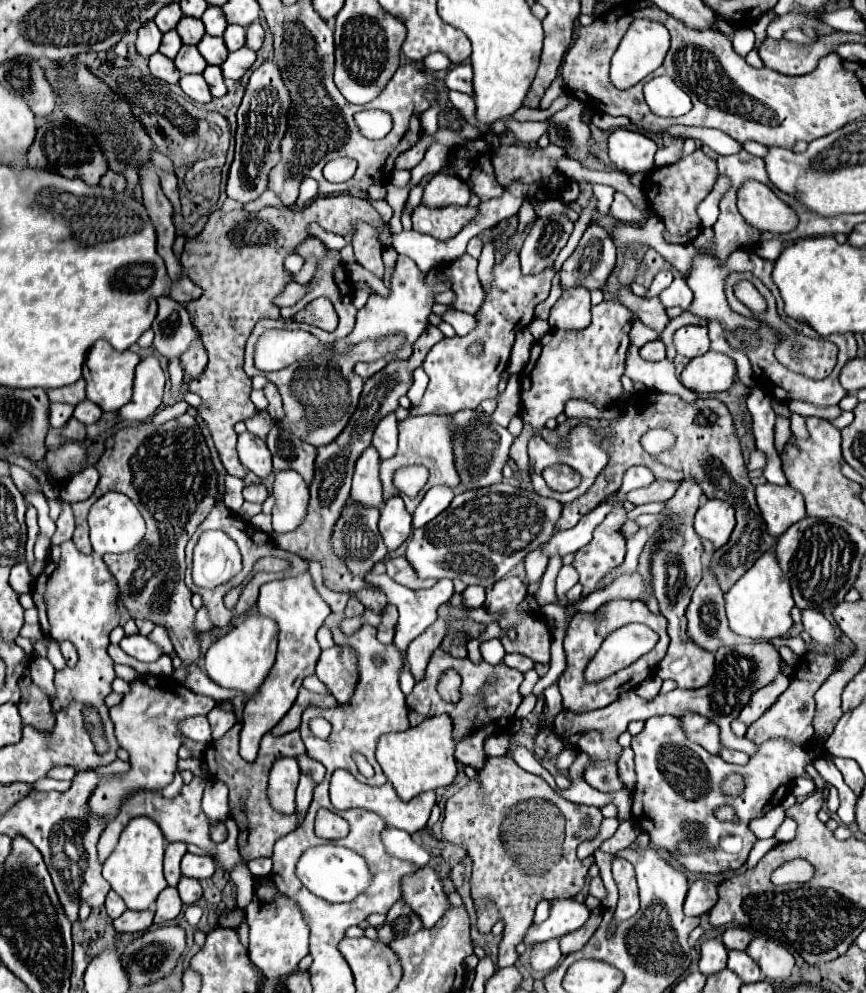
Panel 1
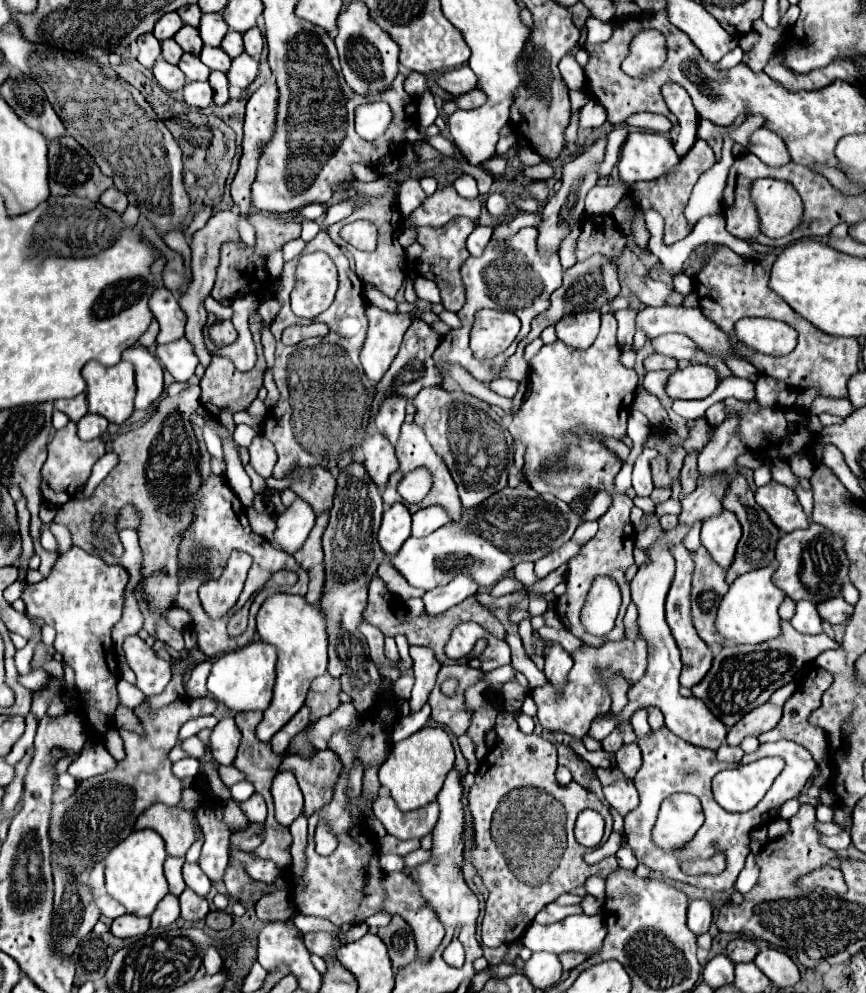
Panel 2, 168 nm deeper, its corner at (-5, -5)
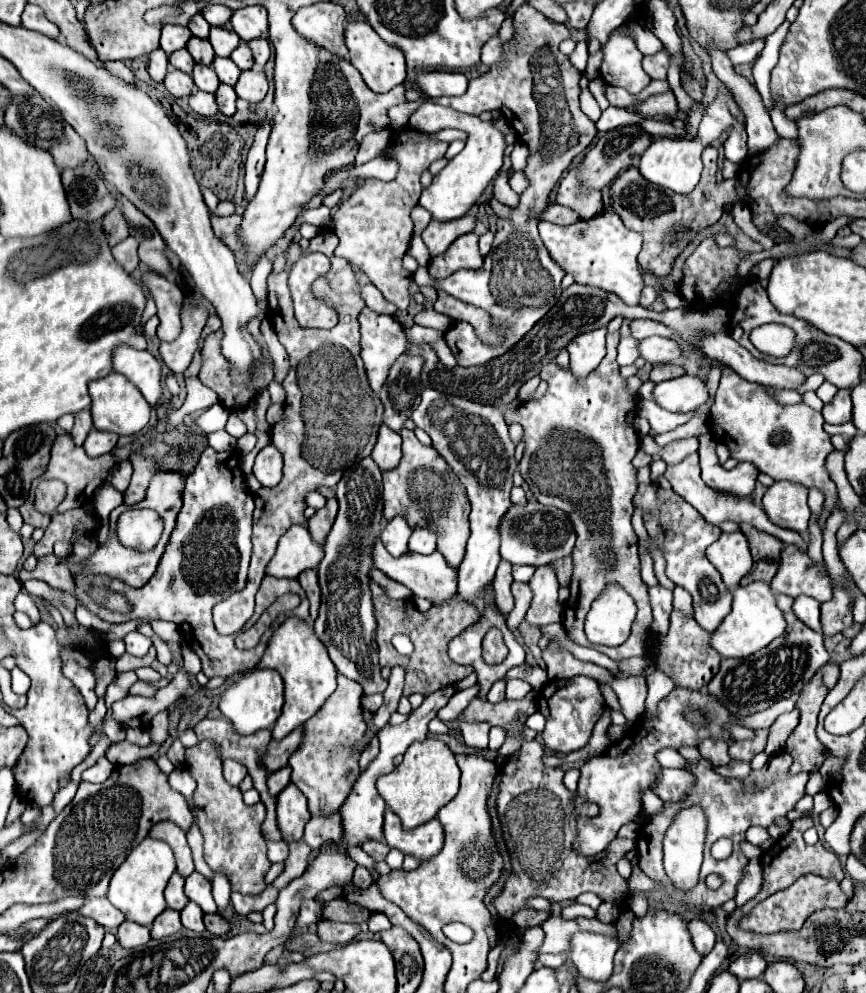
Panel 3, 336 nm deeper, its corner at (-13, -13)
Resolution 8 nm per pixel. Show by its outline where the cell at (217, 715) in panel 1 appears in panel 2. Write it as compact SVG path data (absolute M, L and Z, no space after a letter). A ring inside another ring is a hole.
M222 718L210 734L210 752L218 764L230 766L240 744L240 730L234 718Z

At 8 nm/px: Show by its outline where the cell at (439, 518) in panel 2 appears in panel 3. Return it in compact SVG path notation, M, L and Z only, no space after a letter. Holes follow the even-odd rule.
M416 528L410 536L408 550L418 554L432 554L436 550L436 536L432 536L432 532L424 532L424 528Z

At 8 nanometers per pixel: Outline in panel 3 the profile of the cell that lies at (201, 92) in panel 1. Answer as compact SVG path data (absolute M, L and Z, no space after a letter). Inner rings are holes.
M194 90L190 94L190 108L200 116L214 116L218 112L214 94L206 94L202 90Z

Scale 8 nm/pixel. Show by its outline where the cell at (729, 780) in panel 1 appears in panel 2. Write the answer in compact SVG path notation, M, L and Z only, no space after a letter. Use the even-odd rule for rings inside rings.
M762 758L748 766L740 764L732 770L722 770L712 780L714 798L728 812L752 810L770 790L782 768L784 762L780 758Z

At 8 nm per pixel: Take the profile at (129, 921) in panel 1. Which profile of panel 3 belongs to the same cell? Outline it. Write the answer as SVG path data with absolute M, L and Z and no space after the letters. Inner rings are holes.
M124 920L118 926L116 938L122 948L136 948L136 946L142 946L150 940L150 928L140 926L136 922L130 922L130 920Z

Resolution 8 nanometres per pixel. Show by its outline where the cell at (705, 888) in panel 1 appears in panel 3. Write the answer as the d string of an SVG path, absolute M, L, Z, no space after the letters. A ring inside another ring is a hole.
M694 918L688 922L688 930L690 930L690 936L692 936L692 944L696 948L698 954L706 956L712 948L714 948L714 942L716 942L716 934L714 930L700 918Z

